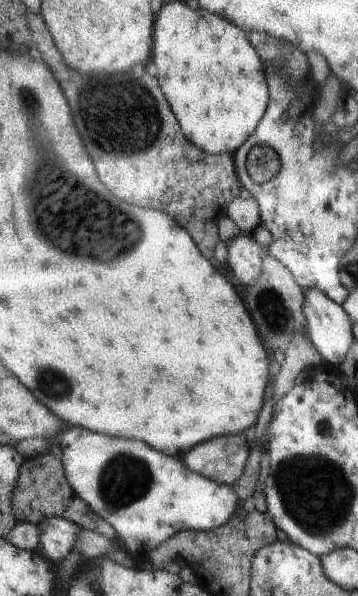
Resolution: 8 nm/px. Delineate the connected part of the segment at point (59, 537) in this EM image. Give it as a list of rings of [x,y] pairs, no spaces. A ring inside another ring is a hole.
[[[61,516],[47,518],[37,525],[42,531],[39,553],[55,564],[63,561],[74,551],[82,532],[82,526]]]

